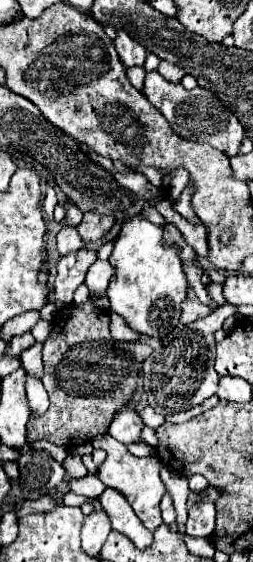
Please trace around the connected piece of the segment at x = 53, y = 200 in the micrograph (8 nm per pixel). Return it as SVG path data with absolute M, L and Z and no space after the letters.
M48 186L45 199L43 201L43 210L44 212L51 217L53 215L53 211L55 206L58 204L58 196L54 190L54 188Z

